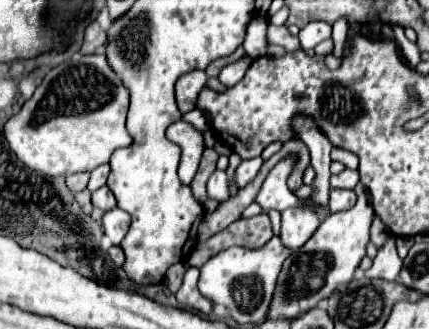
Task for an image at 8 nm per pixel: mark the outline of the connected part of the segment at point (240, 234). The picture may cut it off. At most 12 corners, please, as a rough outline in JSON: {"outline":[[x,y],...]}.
{"outline":[[269,214],[241,218],[197,244],[187,266],[231,246],[261,248],[273,238]]}

